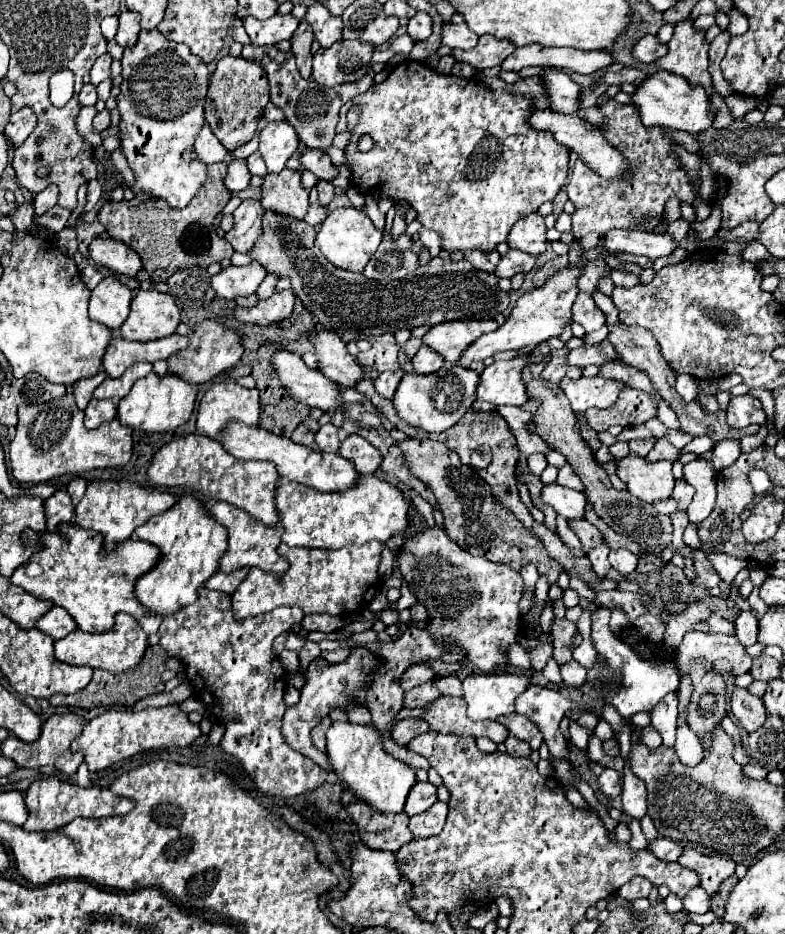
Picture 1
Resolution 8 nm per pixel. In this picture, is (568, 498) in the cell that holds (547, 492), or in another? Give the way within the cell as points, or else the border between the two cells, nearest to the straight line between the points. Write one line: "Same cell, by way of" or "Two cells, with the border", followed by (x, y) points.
Same cell, by way of (567, 502)

